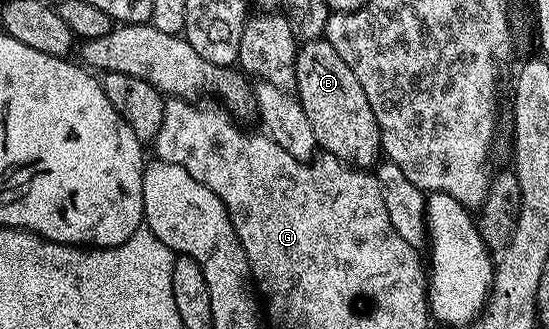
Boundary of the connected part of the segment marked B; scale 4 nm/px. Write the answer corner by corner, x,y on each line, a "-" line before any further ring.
327,38
299,45
294,90
306,118
310,118
317,145
327,155
337,156
357,170
371,169
381,159
380,127
374,118
374,110
370,110
366,93
358,83
358,78
354,78
354,70
350,70
350,66
338,58

